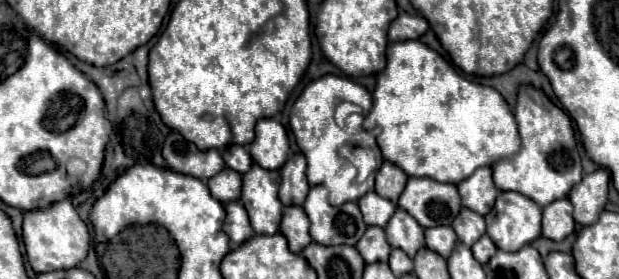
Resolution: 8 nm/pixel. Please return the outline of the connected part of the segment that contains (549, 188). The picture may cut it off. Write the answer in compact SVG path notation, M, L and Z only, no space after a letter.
M521 86L515 106L515 120L519 124L521 150L493 166L495 186L503 192L519 192L541 208L559 198L567 198L571 186L583 176L569 116L561 108L553 106L553 102L541 90L533 86Z

